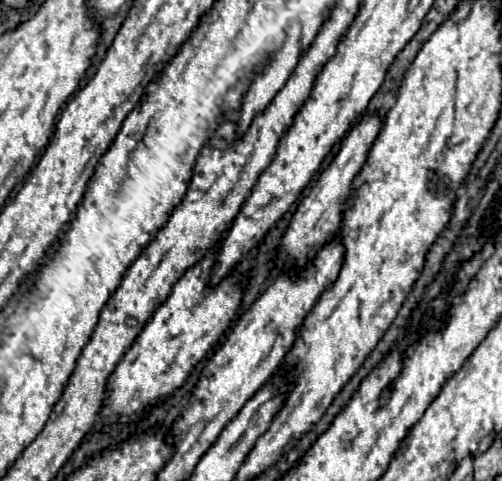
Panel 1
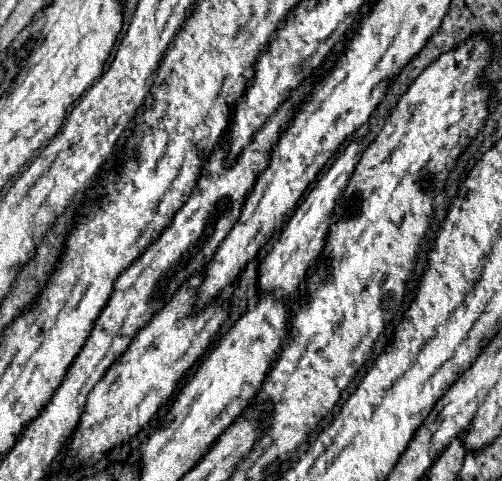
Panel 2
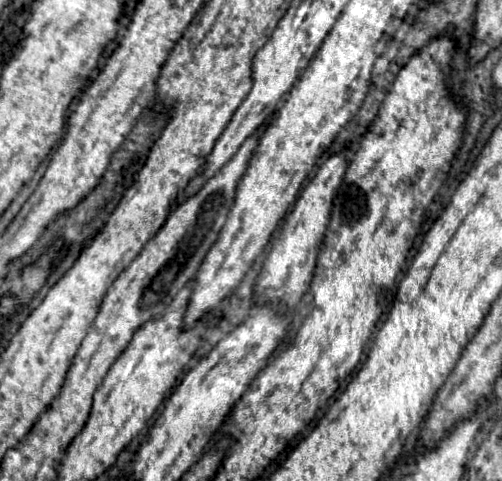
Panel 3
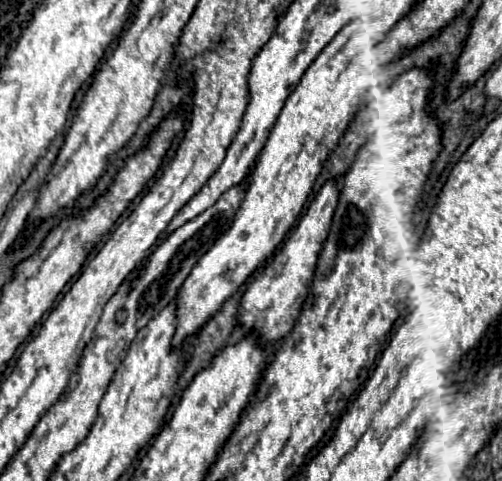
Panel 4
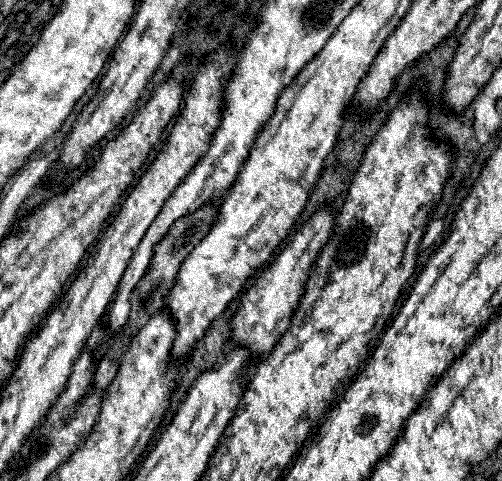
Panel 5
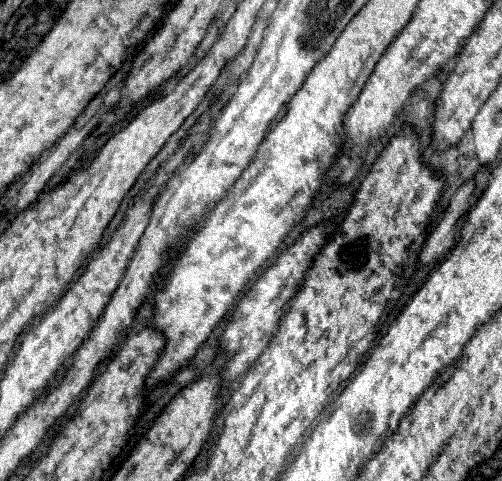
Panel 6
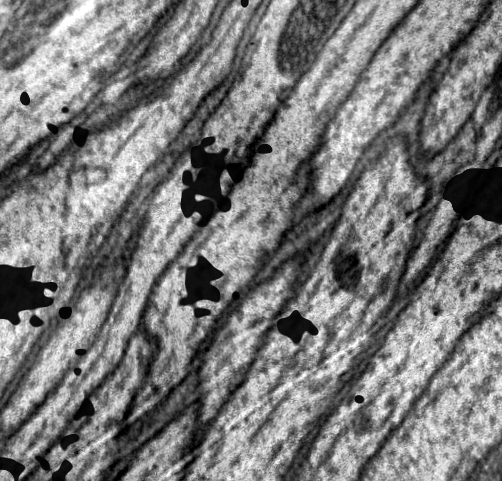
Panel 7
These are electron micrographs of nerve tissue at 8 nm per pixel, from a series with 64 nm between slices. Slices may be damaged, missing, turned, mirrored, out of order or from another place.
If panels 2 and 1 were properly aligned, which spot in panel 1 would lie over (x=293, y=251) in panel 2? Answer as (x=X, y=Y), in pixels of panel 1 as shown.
(x=297, y=248)

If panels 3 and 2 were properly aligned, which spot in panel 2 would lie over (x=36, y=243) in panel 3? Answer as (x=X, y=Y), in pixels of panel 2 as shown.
(x=29, y=241)

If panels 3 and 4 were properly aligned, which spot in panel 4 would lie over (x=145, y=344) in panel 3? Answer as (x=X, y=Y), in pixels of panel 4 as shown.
(x=146, y=345)

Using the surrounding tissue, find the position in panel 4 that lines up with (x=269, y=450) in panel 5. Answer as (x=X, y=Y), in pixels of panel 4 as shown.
(x=274, y=461)

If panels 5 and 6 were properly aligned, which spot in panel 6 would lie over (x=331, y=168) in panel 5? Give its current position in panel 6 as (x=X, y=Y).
(x=340, y=172)

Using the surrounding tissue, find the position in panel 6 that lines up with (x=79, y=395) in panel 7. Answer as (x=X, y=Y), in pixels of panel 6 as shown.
(x=71, y=390)

